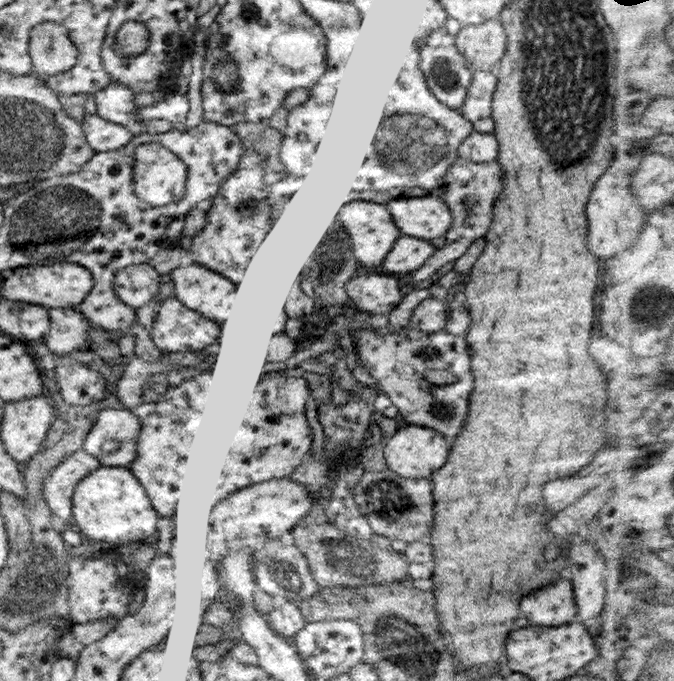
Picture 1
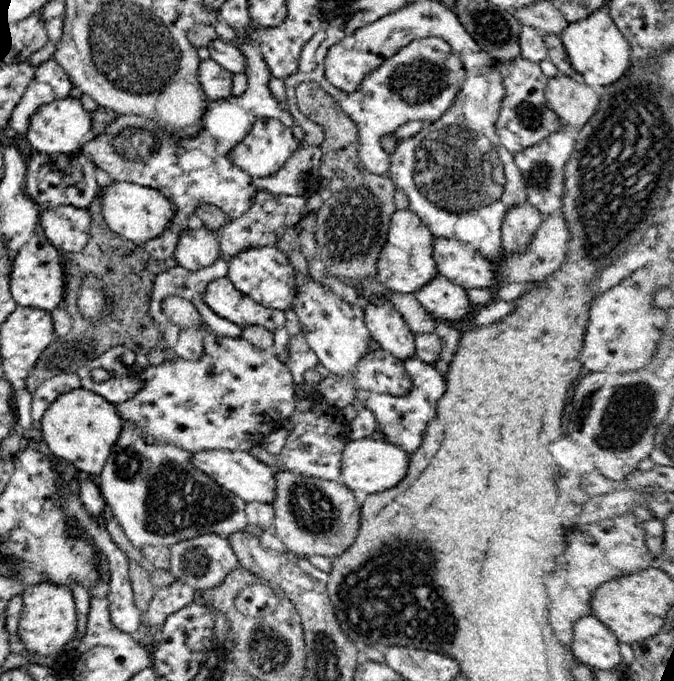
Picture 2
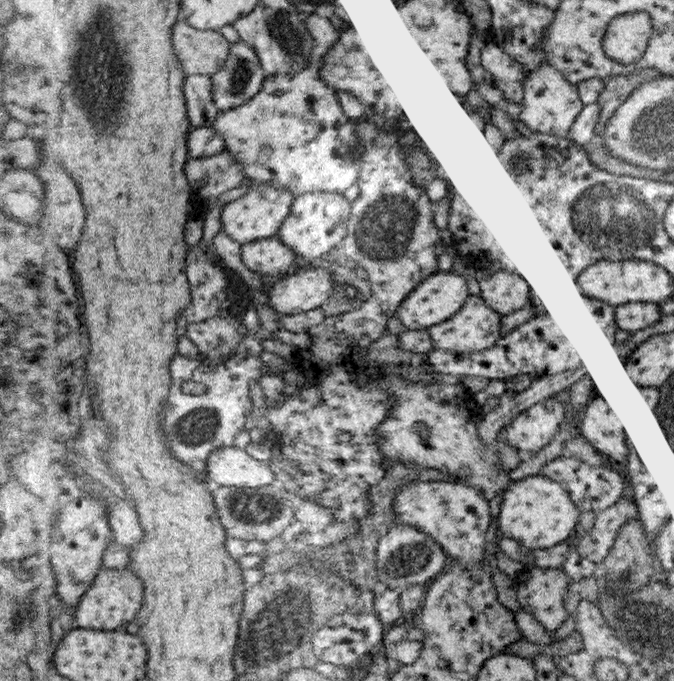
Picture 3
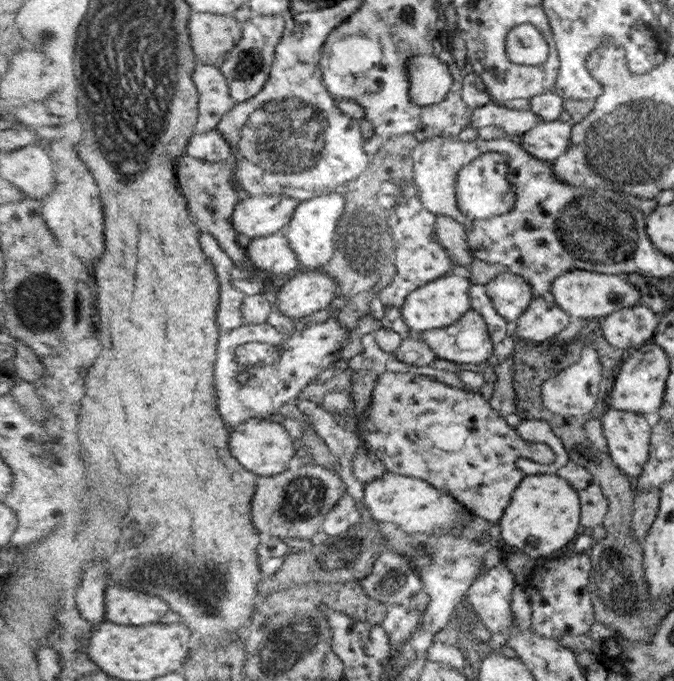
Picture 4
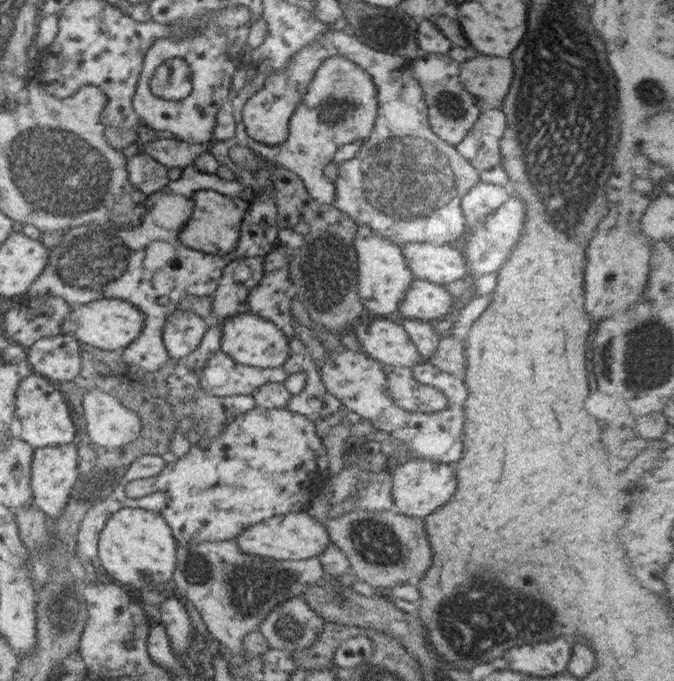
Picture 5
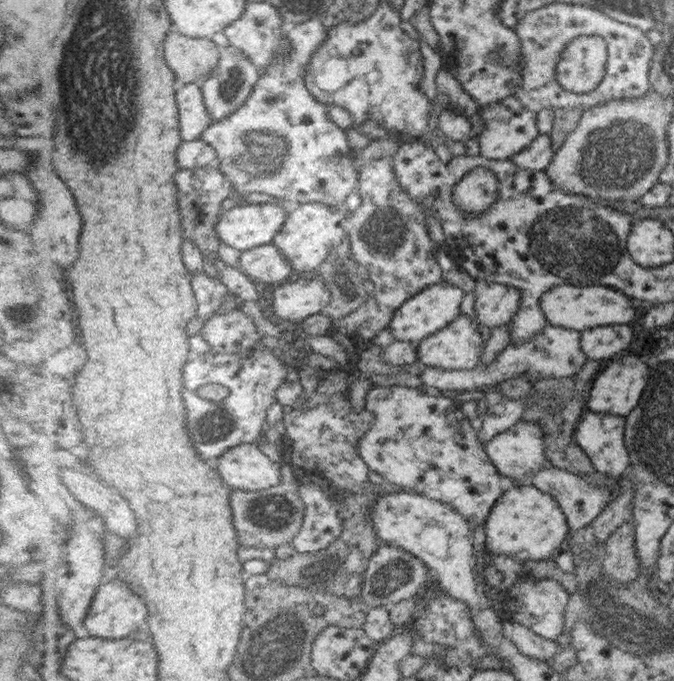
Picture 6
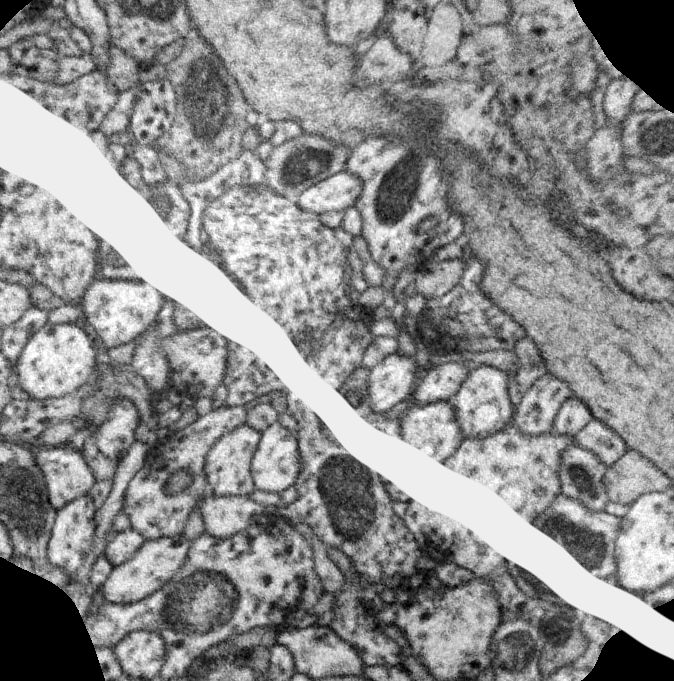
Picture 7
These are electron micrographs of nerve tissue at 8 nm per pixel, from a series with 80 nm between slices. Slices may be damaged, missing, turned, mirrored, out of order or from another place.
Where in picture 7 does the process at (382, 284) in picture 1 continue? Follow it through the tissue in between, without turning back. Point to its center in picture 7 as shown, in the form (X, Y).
(389, 381)

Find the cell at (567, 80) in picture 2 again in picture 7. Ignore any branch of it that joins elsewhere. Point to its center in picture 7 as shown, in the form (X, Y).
(628, 478)

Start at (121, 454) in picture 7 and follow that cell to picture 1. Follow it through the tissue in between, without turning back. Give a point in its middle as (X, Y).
(120, 426)

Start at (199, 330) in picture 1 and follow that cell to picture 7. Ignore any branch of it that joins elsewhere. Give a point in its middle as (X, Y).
(227, 464)

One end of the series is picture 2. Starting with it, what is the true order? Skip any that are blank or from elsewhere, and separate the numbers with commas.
2, 5, 4, 1, 6, 3, 7

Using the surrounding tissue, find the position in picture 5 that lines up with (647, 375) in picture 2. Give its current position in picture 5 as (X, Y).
(653, 310)

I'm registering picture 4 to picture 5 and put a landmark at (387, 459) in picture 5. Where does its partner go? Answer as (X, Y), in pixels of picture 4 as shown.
(295, 418)

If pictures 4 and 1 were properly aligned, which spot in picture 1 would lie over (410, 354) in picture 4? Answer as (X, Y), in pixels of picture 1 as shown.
(280, 360)

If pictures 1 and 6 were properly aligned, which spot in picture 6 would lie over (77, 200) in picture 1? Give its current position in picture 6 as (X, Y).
(552, 222)

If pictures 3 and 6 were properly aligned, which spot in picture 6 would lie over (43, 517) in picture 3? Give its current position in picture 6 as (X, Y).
(47, 524)

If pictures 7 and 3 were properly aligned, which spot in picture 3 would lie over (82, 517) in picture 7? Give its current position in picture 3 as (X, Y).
(644, 361)

